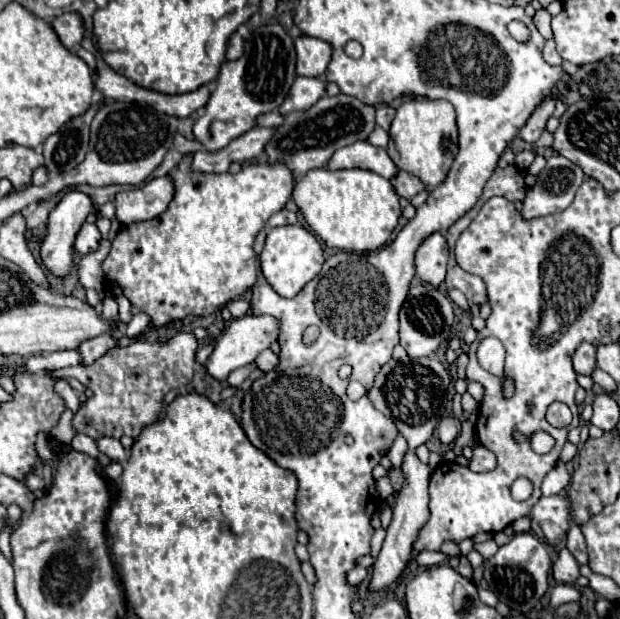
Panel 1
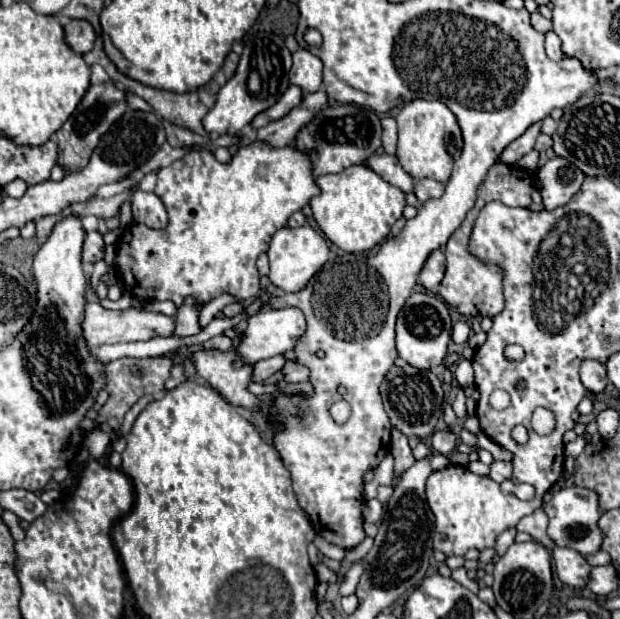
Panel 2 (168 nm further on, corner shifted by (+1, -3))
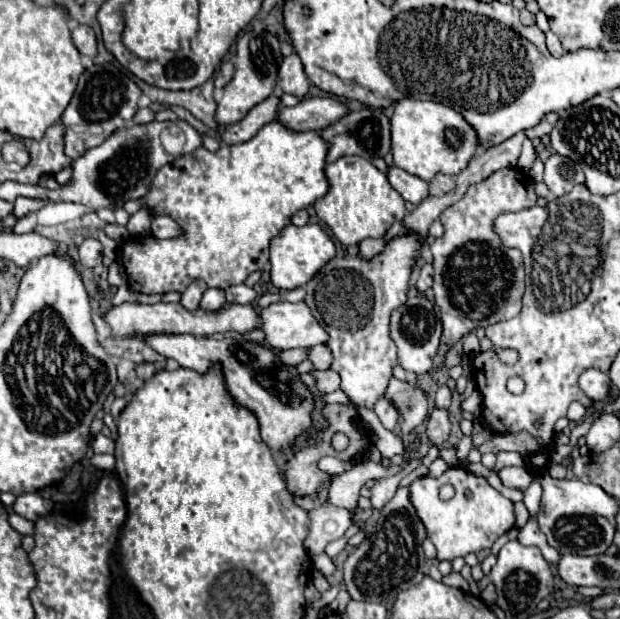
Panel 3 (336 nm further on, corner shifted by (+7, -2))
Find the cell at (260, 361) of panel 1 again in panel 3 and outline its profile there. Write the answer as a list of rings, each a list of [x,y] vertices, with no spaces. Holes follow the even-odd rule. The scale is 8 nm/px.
[[[313,370],[311,376],[315,378],[315,386],[319,392],[335,392],[339,390],[339,374],[333,370]]]

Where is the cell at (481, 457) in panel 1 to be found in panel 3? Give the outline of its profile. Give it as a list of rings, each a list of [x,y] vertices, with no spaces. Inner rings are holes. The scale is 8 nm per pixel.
[[[507,466],[507,468],[501,468],[497,474],[505,486],[517,488],[517,490],[525,490],[533,482],[533,474],[525,466],[521,466],[521,468]]]

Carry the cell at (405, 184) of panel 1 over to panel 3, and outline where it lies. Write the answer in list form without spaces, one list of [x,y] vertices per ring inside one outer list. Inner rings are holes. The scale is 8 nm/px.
[[[437,174],[431,182],[429,182],[429,196],[443,196],[447,192],[451,192],[455,188],[455,182],[451,176],[445,174]]]

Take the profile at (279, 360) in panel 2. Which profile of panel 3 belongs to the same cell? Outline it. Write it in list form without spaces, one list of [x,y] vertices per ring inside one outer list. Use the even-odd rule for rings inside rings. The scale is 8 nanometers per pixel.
[[[297,348],[297,350],[283,350],[283,352],[279,352],[279,356],[281,356],[281,362],[289,364],[289,366],[295,366],[295,364],[299,364],[299,362],[303,362],[307,358],[305,350],[301,350],[301,348]]]

